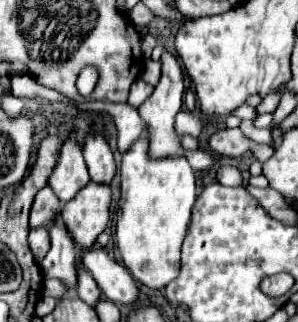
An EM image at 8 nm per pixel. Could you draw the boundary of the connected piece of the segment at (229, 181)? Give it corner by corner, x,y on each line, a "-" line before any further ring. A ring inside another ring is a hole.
224,165
224,167
220,167
216,171
216,181
220,185
226,185
226,187
246,187
240,169
238,167
230,167
230,165

